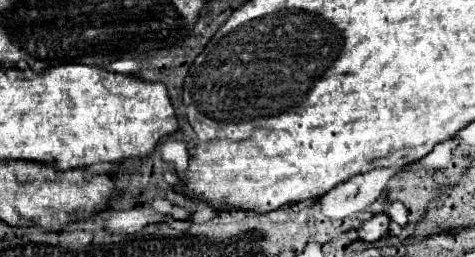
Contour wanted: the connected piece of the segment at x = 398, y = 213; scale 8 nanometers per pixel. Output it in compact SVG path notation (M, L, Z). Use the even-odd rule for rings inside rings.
M393 202L387 210L387 216L393 218L393 222L397 222L399 226L407 224L407 208L401 202Z

